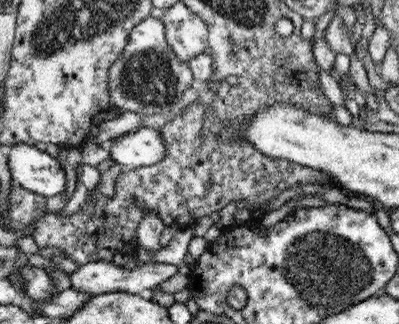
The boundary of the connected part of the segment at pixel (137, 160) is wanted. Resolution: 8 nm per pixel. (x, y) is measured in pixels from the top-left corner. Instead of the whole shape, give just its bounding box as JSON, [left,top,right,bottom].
[105,128,165,169]

